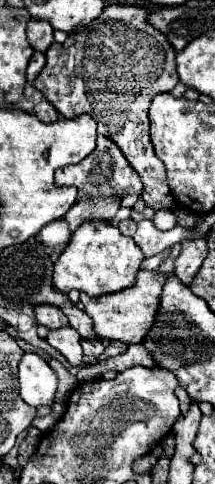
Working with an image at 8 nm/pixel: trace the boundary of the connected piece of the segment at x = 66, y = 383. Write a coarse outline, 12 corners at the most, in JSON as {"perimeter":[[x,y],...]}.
{"perimeter":[[50,358],[49,365],[58,377],[55,402],[65,403],[78,380],[59,361]]}

